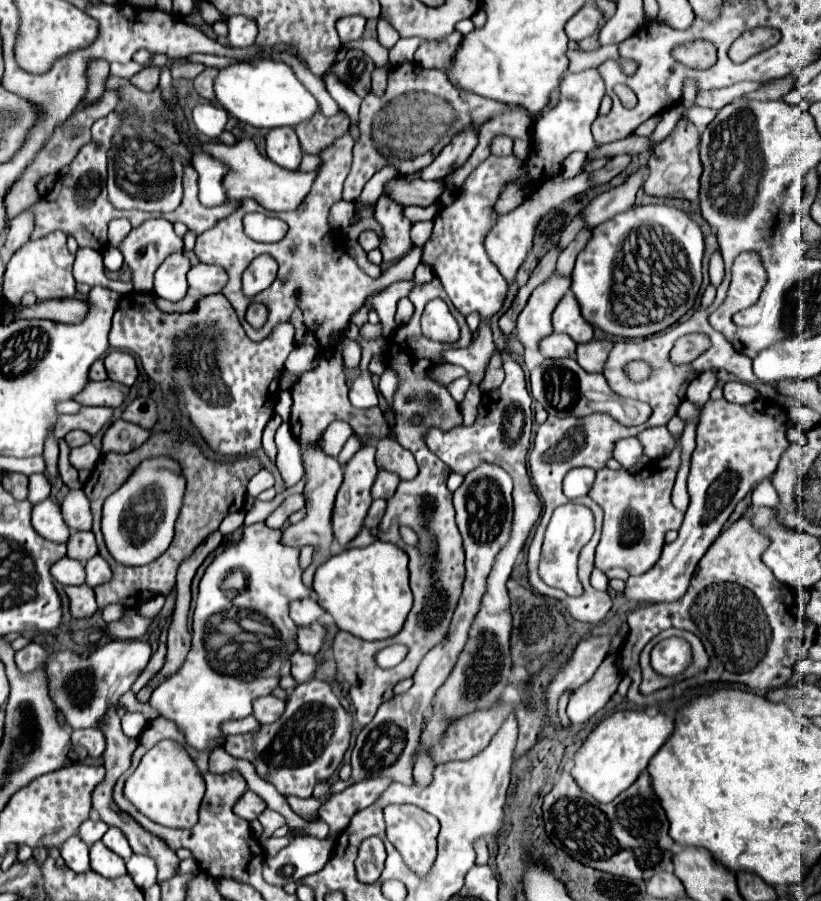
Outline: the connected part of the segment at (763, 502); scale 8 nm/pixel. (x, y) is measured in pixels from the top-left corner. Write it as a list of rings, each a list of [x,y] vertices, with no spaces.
[[[770,480],[760,482],[752,490],[752,502],[758,506],[776,506],[778,504],[778,494],[776,494],[776,490],[770,488]]]

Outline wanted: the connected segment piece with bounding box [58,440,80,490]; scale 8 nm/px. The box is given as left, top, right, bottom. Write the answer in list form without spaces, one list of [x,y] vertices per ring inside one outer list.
[[[60,440],[60,462],[58,462],[60,478],[70,490],[74,490],[74,488],[80,488],[80,484],[78,484],[78,472],[74,470],[74,466],[68,460],[68,452],[70,452],[70,448],[66,448],[64,440]]]

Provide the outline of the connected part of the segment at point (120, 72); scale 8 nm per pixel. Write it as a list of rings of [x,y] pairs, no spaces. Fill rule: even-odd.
[[[130,62],[130,64],[110,64],[110,74],[120,76],[120,78],[132,78],[140,70],[142,70],[142,66],[136,64],[136,62]]]

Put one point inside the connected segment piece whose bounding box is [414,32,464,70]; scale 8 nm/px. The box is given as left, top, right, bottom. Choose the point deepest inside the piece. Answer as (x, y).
(439, 56)

